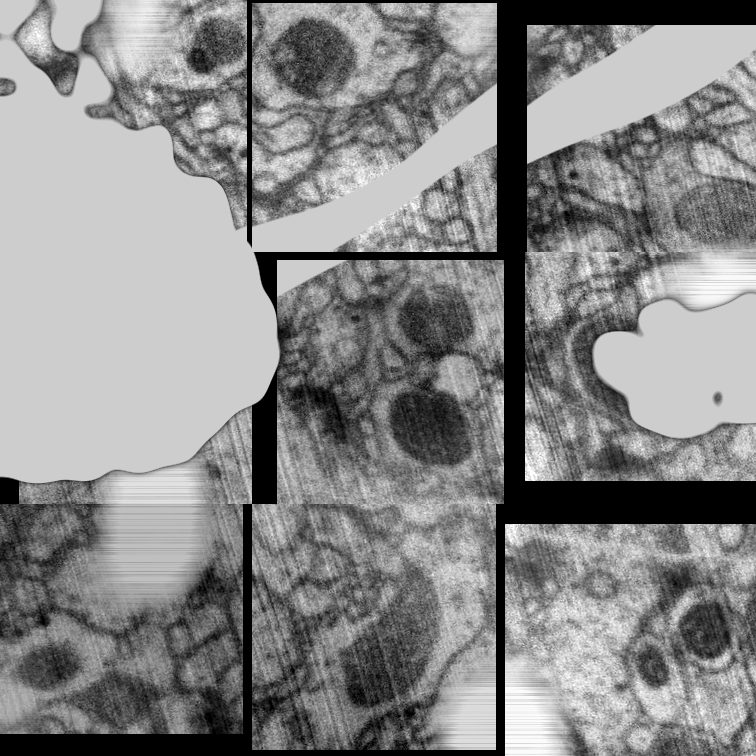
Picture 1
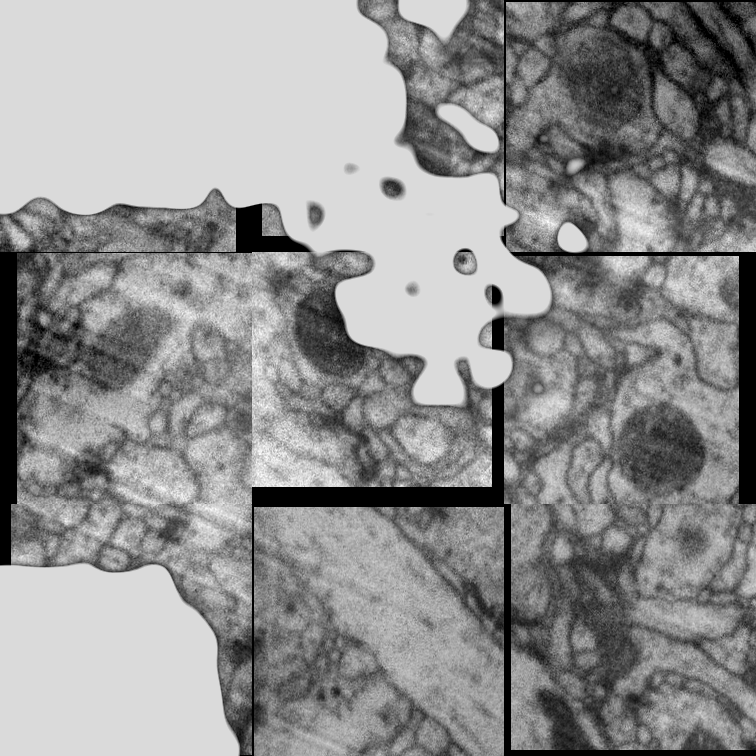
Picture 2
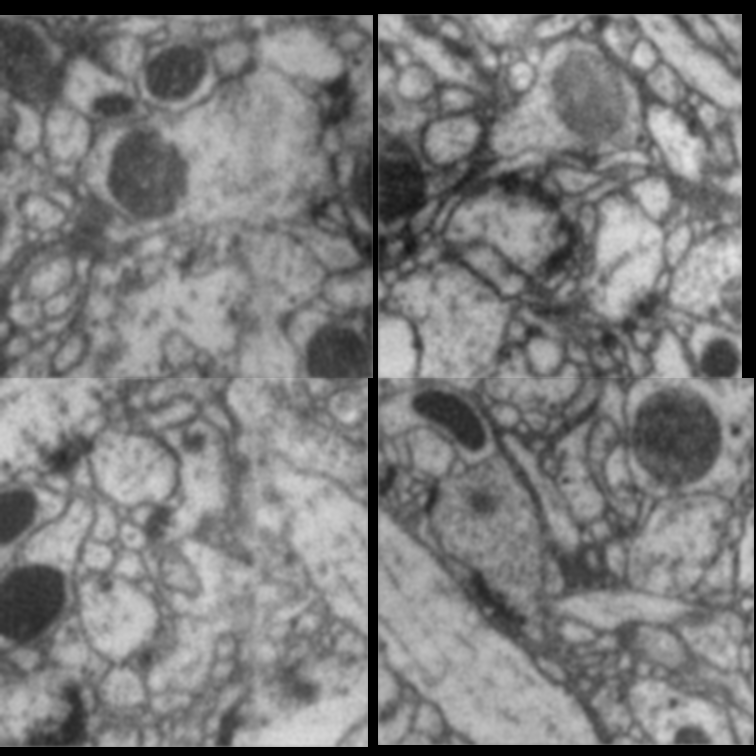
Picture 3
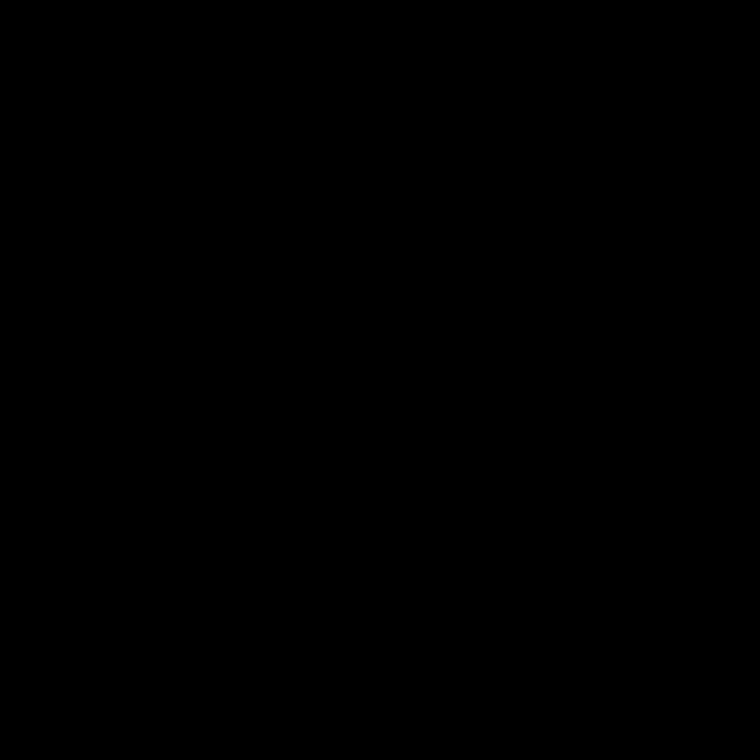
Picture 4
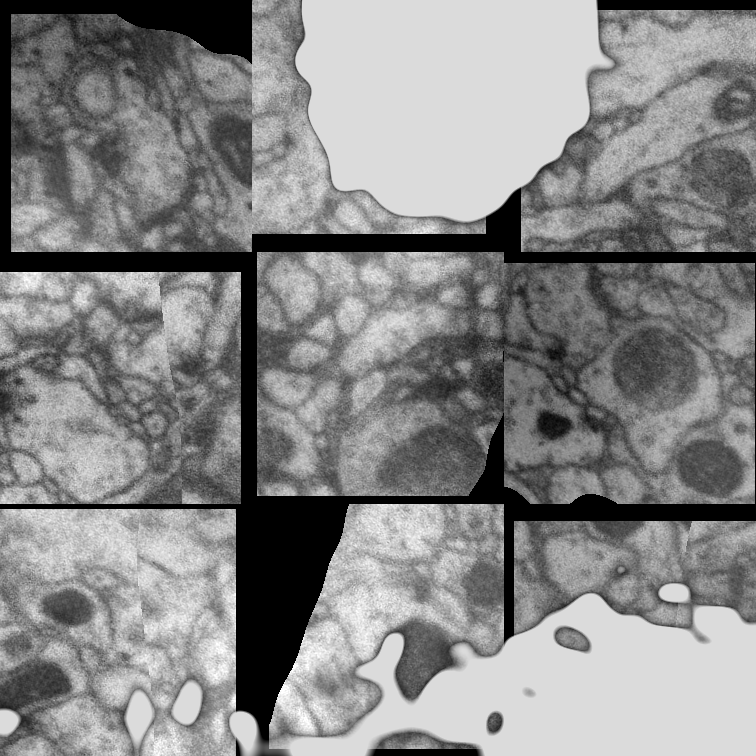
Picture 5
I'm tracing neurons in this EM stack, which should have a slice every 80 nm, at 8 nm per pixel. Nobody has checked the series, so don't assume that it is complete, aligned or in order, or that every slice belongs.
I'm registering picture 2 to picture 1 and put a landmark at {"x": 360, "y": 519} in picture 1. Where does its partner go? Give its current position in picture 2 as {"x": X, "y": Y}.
{"x": 251, "y": 380}

